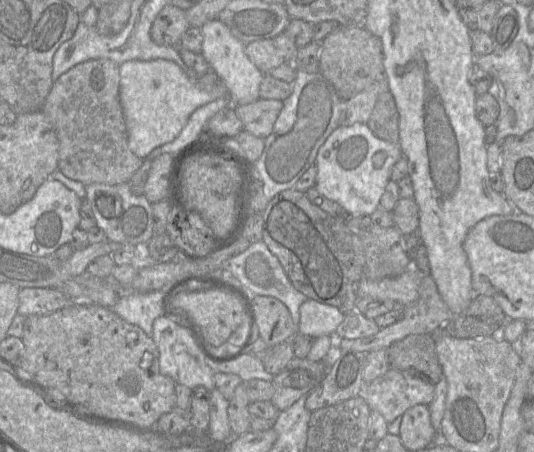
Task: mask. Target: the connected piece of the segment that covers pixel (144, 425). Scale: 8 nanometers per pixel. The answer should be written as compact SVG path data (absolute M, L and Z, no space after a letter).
M73 302L71 305L50 314L26 316L23 326L22 341L24 348L18 357L22 371L63 400L77 405L90 414L104 417L114 422L134 426L139 429L155 429L154 425L158 419L163 414L170 412L176 407L176 382L171 377L160 372L159 351L152 336L147 335L140 327L125 321L110 308L91 302Z

